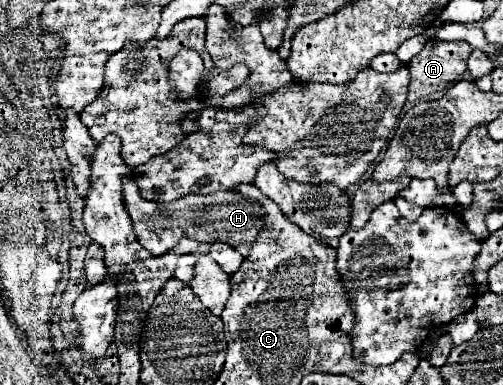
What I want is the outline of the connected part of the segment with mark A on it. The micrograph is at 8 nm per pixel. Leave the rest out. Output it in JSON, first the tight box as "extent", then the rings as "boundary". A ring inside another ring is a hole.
{"extent":[409,40,472,102],"boundary":[[[428,40],[423,50],[409,62],[409,102],[425,100],[435,92],[445,90],[467,70],[467,60],[472,51],[467,42],[448,42],[447,49],[441,49],[443,44],[439,44],[438,49],[438,43],[432,44],[431,41]]]}

